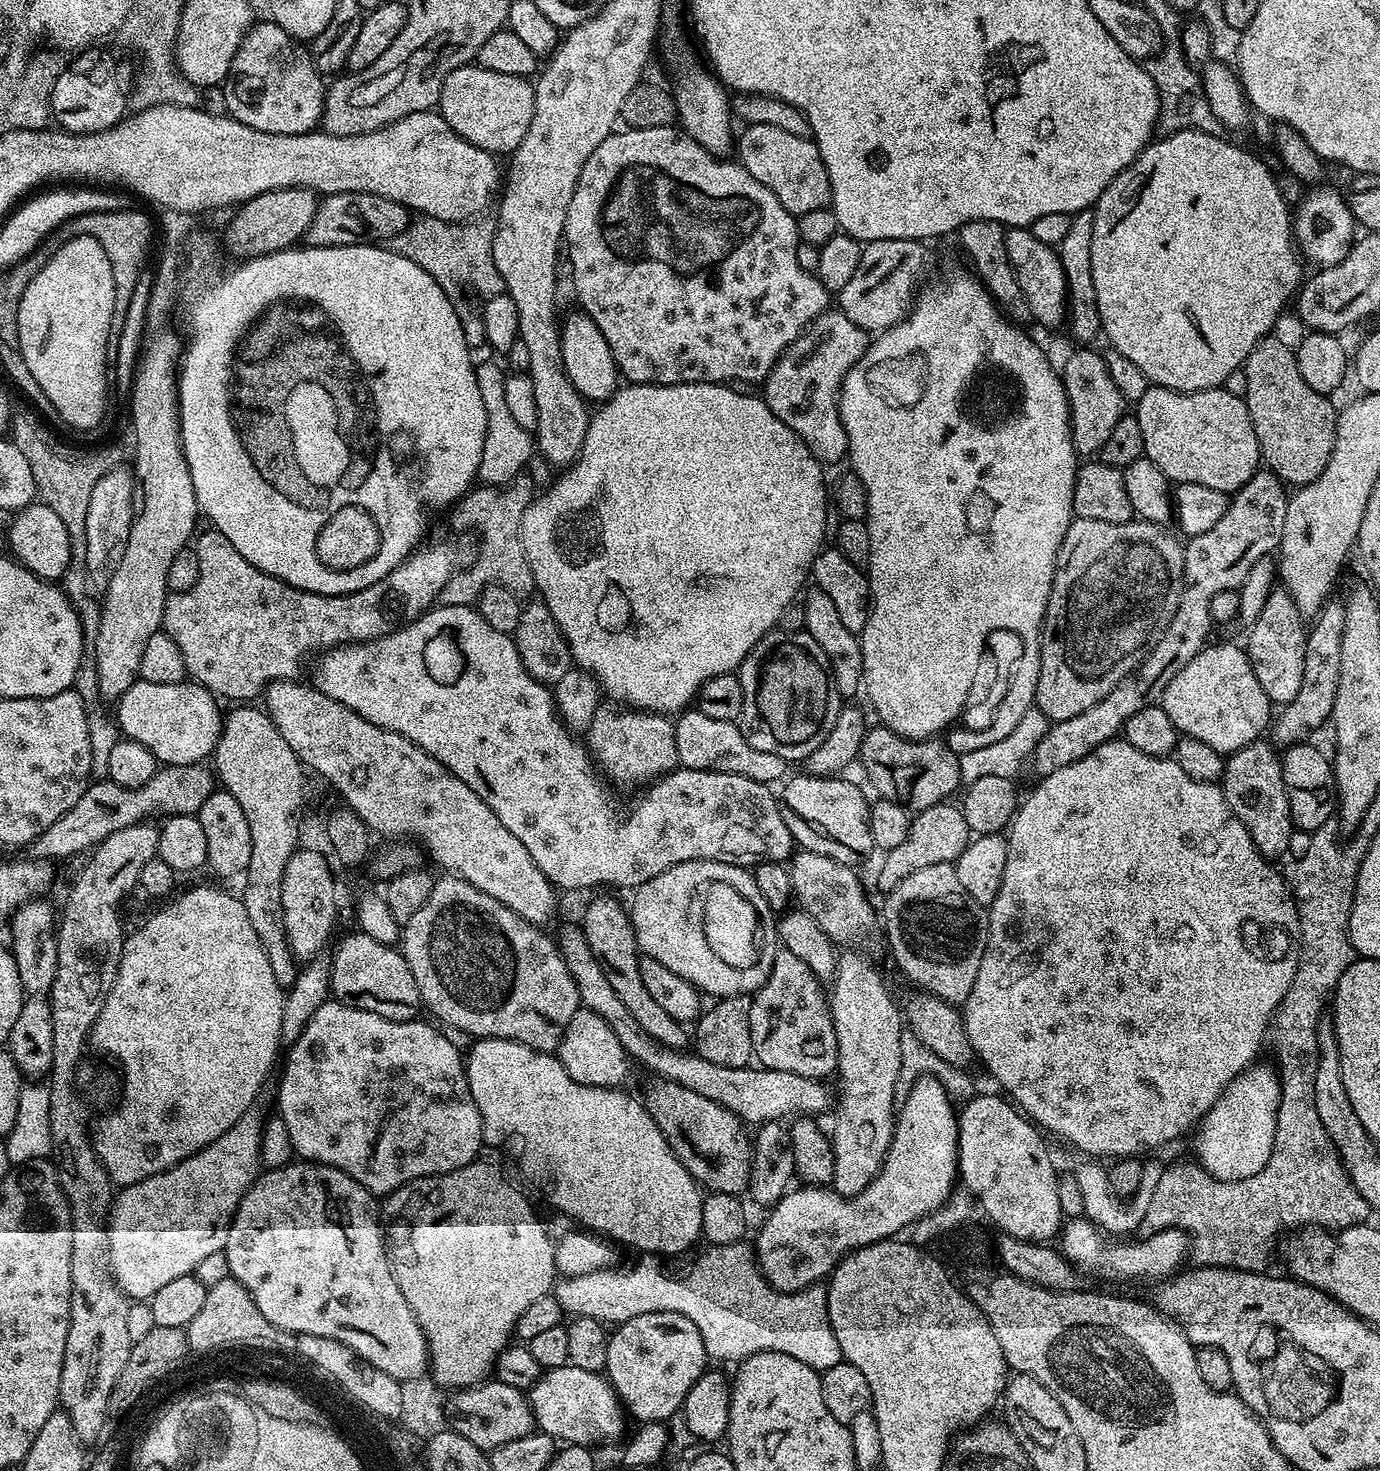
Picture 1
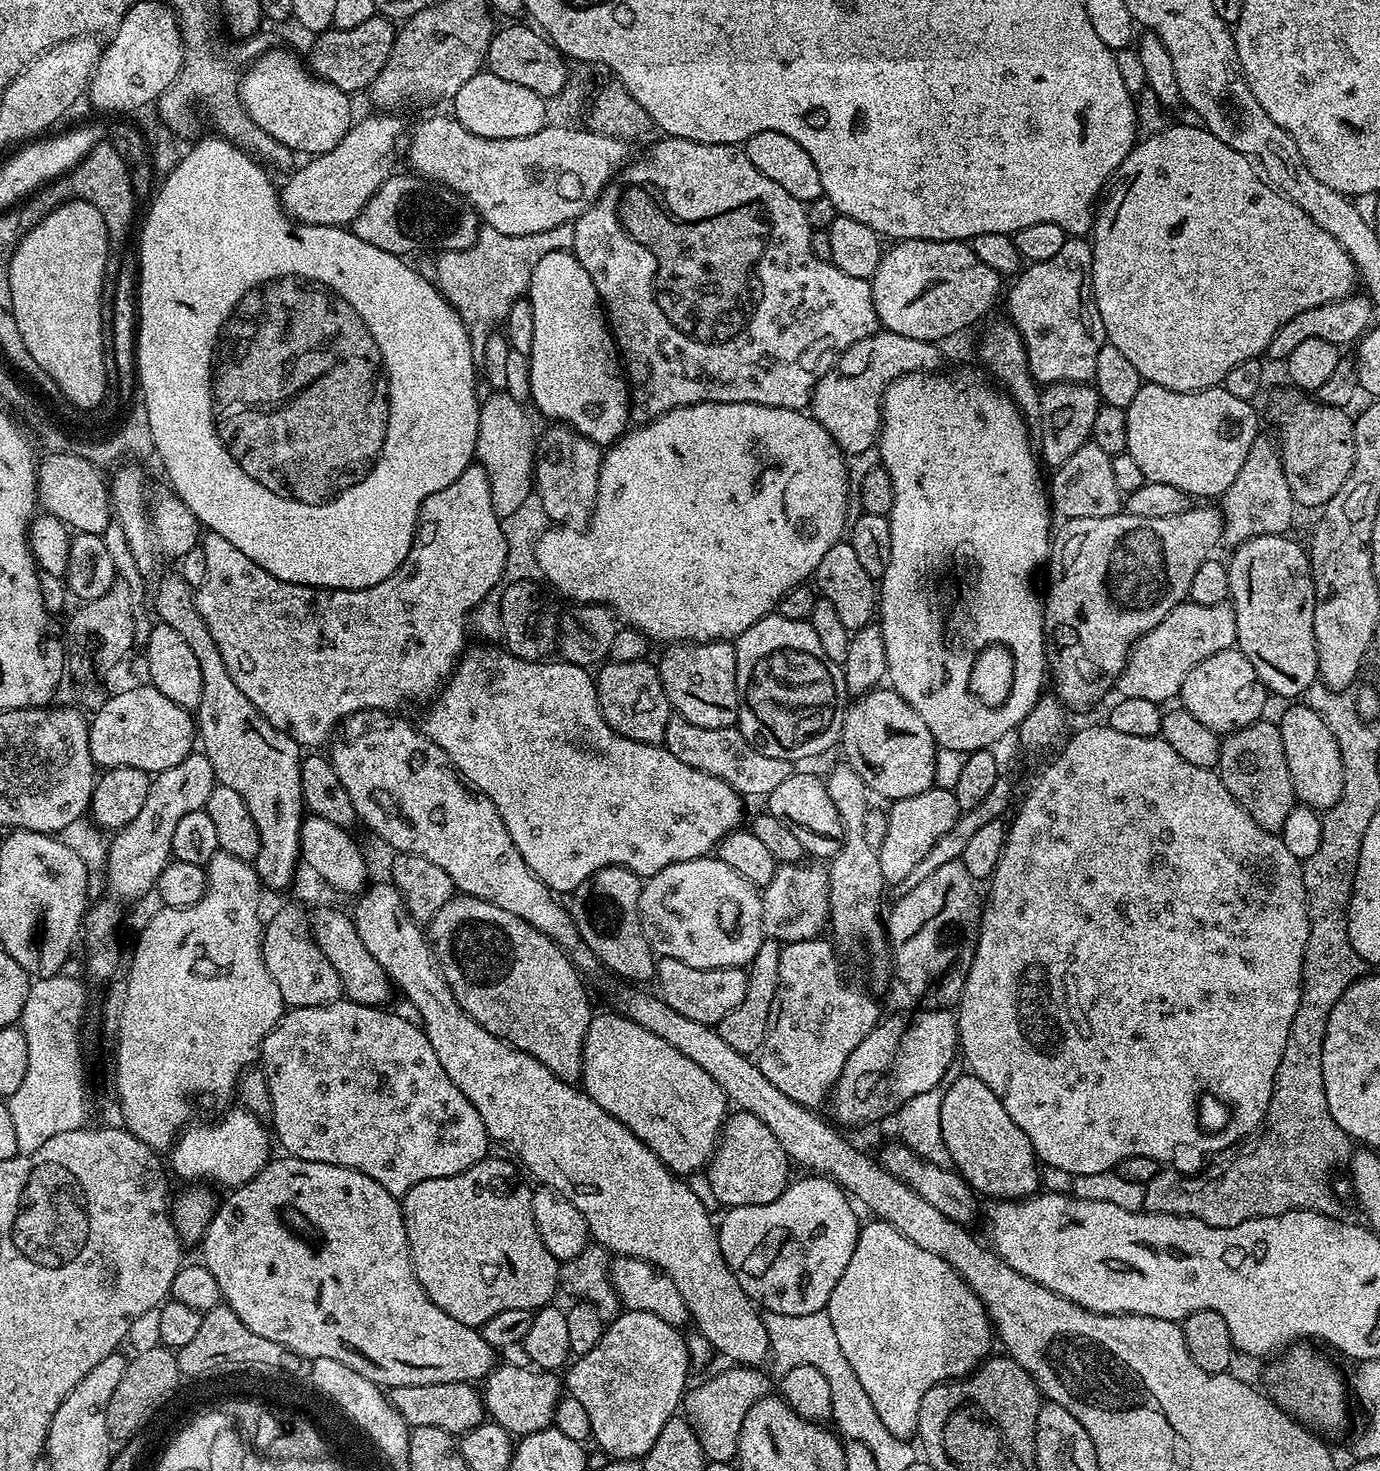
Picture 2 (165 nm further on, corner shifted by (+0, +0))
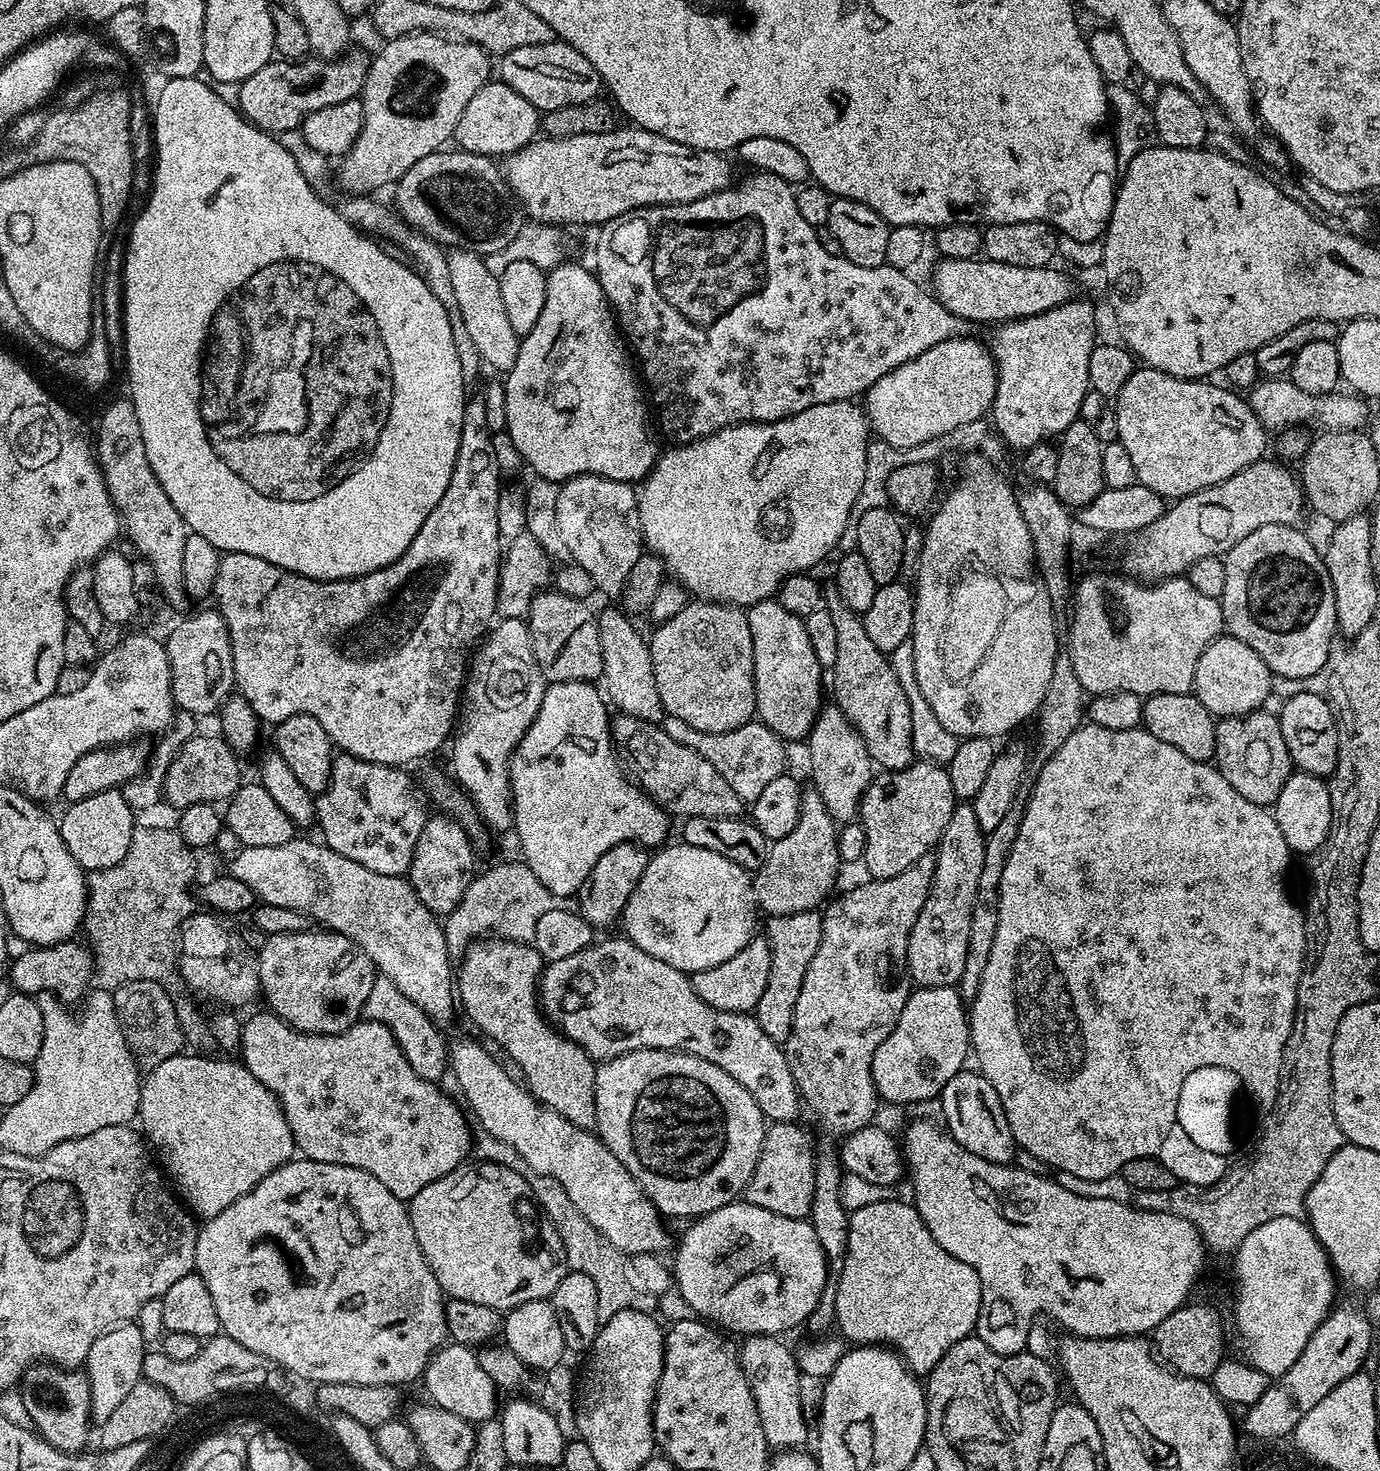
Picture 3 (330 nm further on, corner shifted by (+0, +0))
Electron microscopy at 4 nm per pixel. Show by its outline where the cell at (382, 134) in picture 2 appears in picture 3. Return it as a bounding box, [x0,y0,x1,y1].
[339,32,489,196]

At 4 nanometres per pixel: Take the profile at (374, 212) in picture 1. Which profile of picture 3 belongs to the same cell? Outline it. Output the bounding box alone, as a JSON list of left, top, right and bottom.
[395,150,526,257]

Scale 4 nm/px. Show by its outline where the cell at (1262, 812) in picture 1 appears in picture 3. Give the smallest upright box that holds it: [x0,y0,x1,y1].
[1214,710,1294,805]

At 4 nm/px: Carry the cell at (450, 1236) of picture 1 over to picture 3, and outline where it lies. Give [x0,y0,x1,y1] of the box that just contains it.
[407,1162,570,1314]

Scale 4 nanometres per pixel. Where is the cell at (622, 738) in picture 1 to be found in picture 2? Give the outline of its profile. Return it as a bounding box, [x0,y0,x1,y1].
[596,660,672,744]

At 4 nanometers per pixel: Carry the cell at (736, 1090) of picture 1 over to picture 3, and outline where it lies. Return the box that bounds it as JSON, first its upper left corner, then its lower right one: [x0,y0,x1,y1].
[872,987,970,1106]

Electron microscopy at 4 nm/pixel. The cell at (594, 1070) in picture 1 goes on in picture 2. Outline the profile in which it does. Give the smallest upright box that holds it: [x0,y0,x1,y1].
[580,1010,730,1178]

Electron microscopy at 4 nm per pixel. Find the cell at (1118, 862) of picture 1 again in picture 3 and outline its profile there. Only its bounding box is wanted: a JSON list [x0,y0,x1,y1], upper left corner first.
[968,722,1308,1186]

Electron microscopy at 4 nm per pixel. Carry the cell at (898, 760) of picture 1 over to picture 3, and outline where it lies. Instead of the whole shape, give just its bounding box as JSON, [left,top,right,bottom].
[826,590,914,772]

